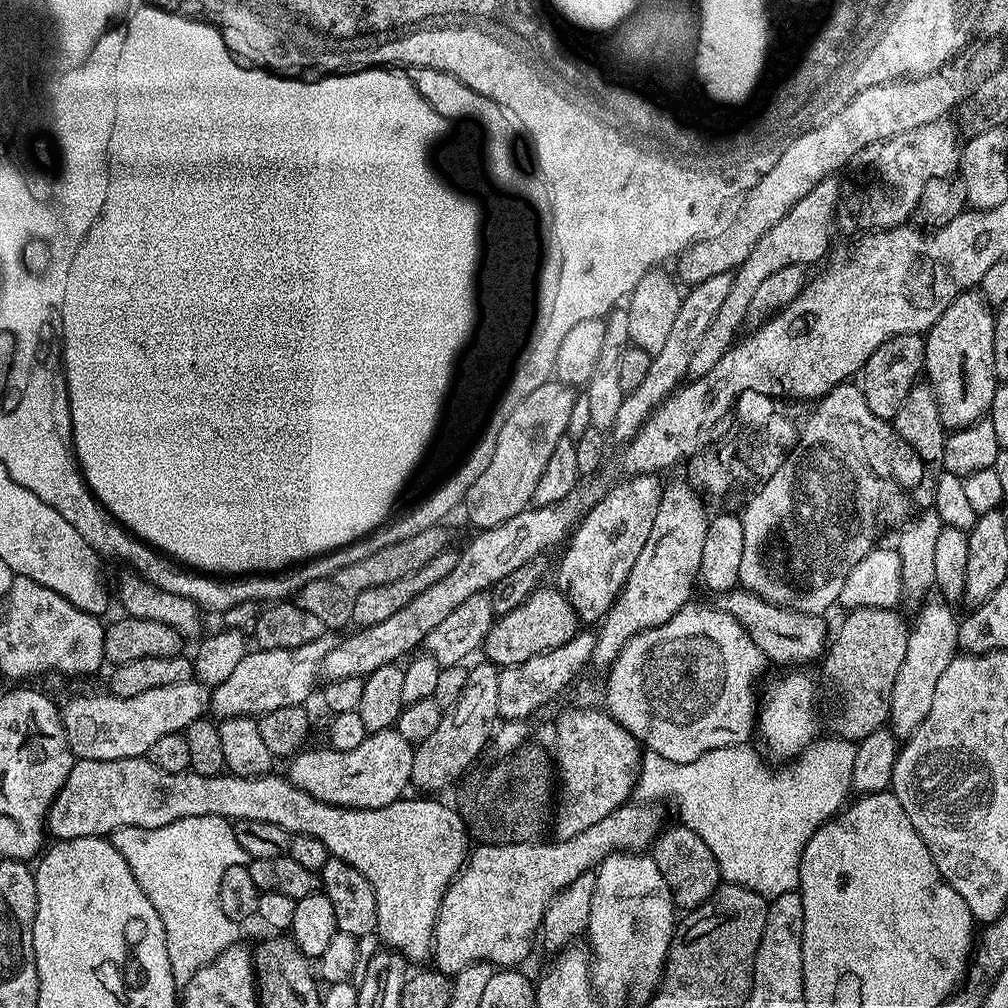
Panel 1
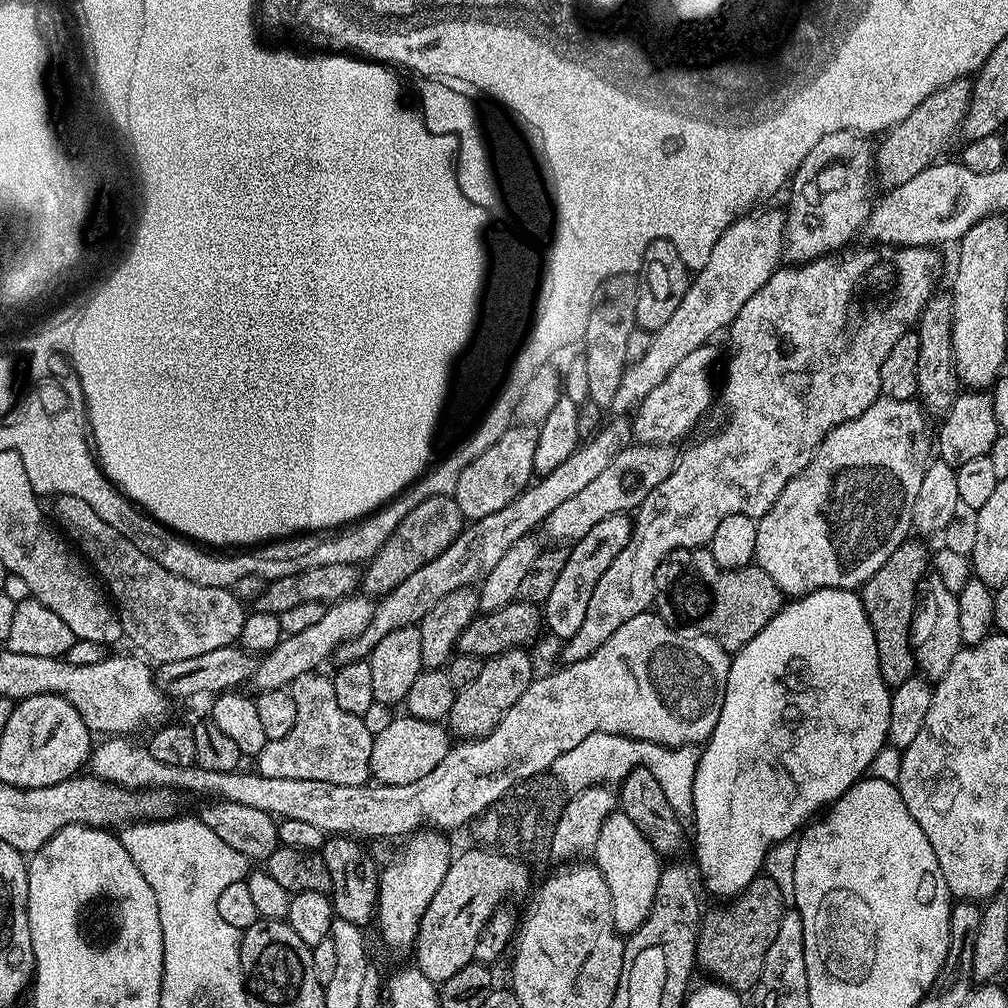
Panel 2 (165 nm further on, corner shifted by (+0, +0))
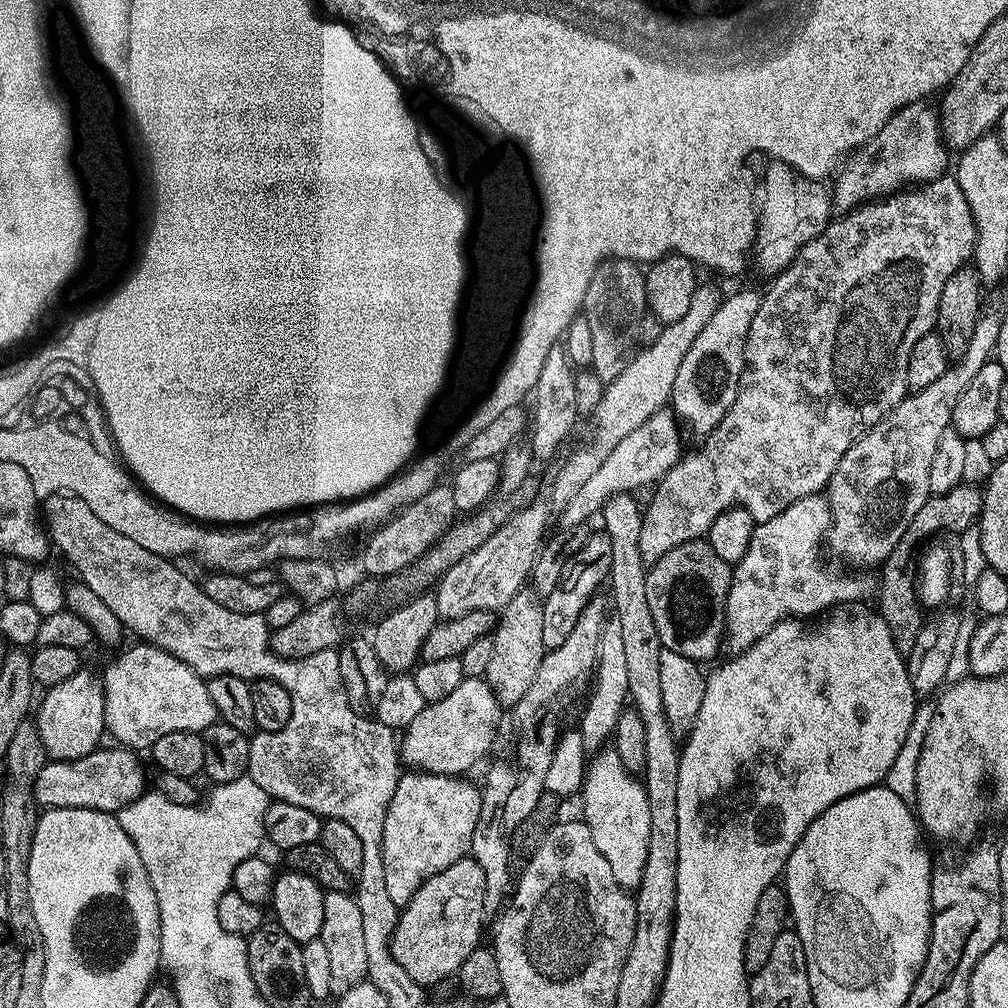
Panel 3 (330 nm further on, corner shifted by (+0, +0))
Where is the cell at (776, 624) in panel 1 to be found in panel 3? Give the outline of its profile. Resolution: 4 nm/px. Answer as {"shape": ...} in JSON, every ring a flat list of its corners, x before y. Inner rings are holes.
{"shape":[[704,538,676,544,650,565,644,577,646,606,650,608,650,618,654,618,654,627,658,629,661,648,669,648,674,650,674,654,682,654,687,660,697,662,715,658,716,651,721,651,724,639,724,603,730,590,732,569,733,565,718,558]]}

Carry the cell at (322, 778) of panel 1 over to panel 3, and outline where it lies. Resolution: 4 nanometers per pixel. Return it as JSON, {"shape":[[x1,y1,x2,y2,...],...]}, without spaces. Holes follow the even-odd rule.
{"shape":[[465,678,462,683,454,689,454,694,450,694,450,698,442,698,441,700,434,700,428,703,425,703,422,714,418,714,418,718,414,718,414,722,410,722,410,726,406,729,403,729,402,735,398,740,398,753,401,761,409,769,419,770,421,772,429,772,430,774,438,774,439,776,459,776,463,777,465,774,468,774,468,771,487,754,488,751,492,748,492,743,496,740,496,727,500,724,500,712,502,712,502,706,499,702,496,701,496,695,490,690,488,681,483,678]]}

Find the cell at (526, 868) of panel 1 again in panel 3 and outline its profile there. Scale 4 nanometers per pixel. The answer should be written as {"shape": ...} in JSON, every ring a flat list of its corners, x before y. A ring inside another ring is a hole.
{"shape":[[465,858,446,866,434,878,430,878,410,898,408,904,400,908,400,917,396,923,396,929,392,931,392,957,414,982,431,986,439,980,444,980,447,976,455,977,459,973,462,962,470,958,470,954,475,948,481,947,480,931,486,925,486,919,483,914,483,892,486,886,486,879,483,878,482,867,478,862,471,858]]}

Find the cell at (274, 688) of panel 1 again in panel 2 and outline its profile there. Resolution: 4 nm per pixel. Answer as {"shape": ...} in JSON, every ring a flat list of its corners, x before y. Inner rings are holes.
{"shape":[[624,416,613,418,612,422,603,423,592,437,585,439,561,466,556,466,550,474,529,485,497,513,471,521,438,558,426,562,422,570,414,570,414,574,410,574,406,582,394,586,394,590,390,590,390,594,375,605,370,626,366,626,366,630,354,639,341,644,334,653,335,659,338,658,340,664,365,659,374,650,374,646,378,646,378,642,382,642,382,638,390,634,390,630,419,625,420,620,426,618,426,614,430,614,430,610,434,610,434,605,442,602,446,594,480,583,490,570,498,566,498,561,504,554,520,540,531,535,531,531,538,528,559,503,566,502,571,495,578,494,587,483,598,478,629,443,632,436,631,421]]}

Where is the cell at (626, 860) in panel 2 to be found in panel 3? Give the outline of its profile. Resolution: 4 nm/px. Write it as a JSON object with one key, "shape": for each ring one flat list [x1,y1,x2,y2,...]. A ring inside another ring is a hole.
{"shape":[[604,746,587,761,582,781,584,813,582,819,594,838,594,846,606,858,618,886,635,890,642,882,646,850,650,850,650,802,643,783,622,766,622,758,610,746]]}

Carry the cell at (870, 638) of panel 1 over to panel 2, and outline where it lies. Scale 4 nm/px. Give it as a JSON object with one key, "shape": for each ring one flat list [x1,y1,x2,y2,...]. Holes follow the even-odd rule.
{"shape":[[920,538,905,540,859,589,860,601,864,603,870,626,874,626,882,678,891,689,902,686,902,682,906,682,918,672,916,649,912,647,912,616,916,613,918,603,920,575,930,568,930,548,923,543,927,544]]}

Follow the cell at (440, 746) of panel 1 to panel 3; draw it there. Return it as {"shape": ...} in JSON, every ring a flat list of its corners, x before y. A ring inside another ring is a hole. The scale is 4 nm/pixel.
{"shape":[[521,590,518,594,514,594,514,598,510,598,510,602,506,602,506,606,499,609,494,635,492,636,494,650,491,651,490,662,486,665,483,679,488,681,490,690,496,695,496,701,501,706,515,706,534,683,535,675,538,673,538,668,546,653,542,646,543,609,541,597,531,590]]}

